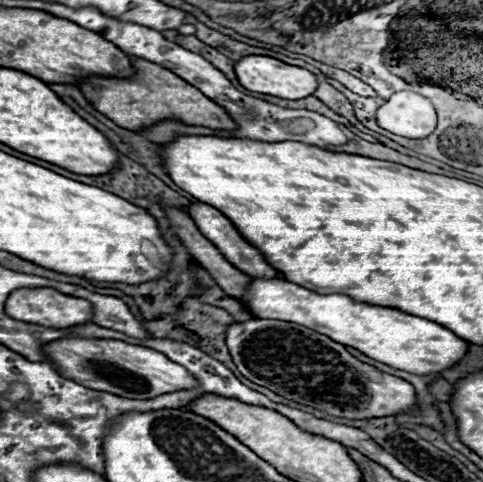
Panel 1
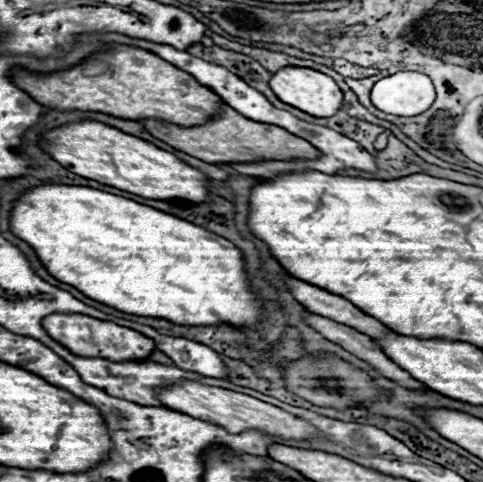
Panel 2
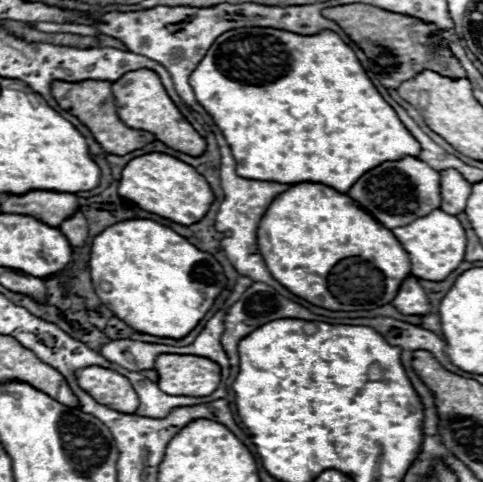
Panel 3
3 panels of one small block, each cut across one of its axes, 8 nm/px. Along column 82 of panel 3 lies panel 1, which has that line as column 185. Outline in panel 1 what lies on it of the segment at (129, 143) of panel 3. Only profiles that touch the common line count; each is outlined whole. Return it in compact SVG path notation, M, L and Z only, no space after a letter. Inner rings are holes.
M130 58L134 62L134 68L138 70L138 76L128 80L118 78L86 78L82 80L80 90L84 92L86 100L104 116L108 116L114 124L120 128L140 132L146 130L162 120L178 120L190 126L206 126L214 130L234 130L236 122L230 118L226 108L218 106L214 100L204 96L198 88L182 80L180 76L172 74L170 70L150 64L140 58Z

